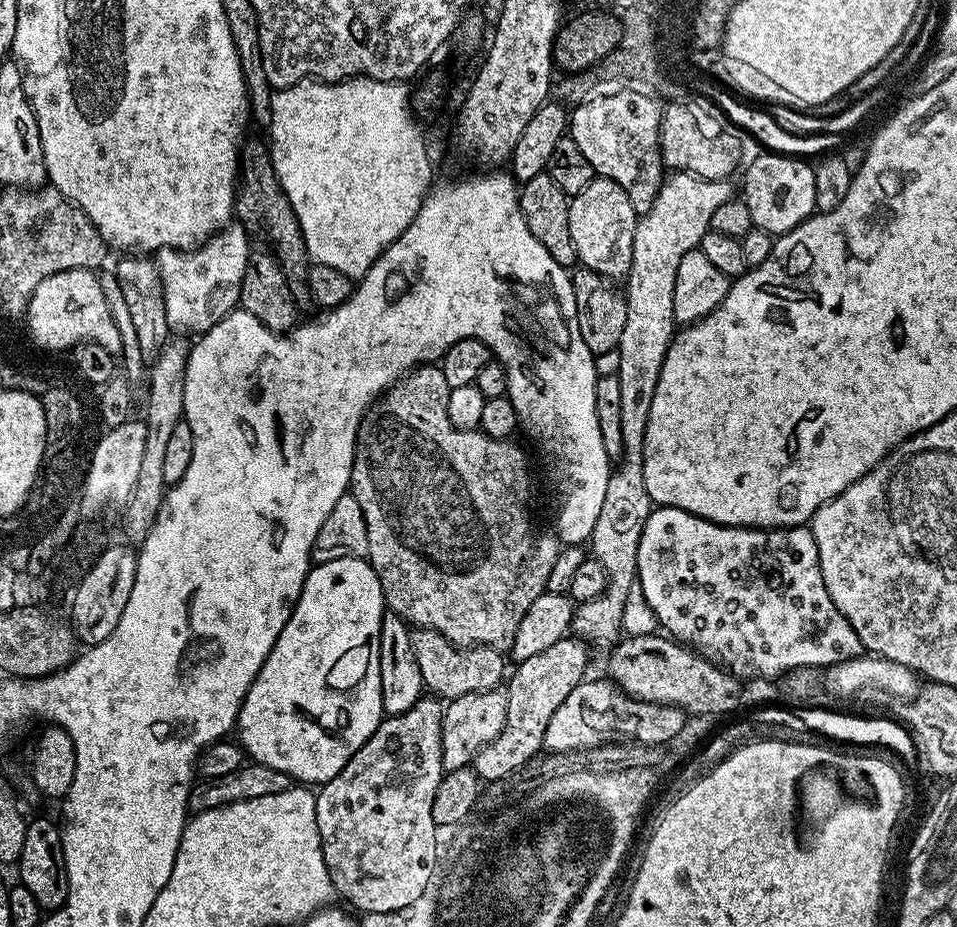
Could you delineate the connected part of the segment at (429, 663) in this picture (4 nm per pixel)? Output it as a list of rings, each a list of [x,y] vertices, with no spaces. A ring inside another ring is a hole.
[[[413,627],[411,634],[414,658],[420,667],[425,689],[441,701],[447,702],[454,698],[462,698],[462,694],[474,694],[501,687],[505,679],[505,653],[483,646],[462,648],[451,644],[442,634],[438,634],[438,630],[429,628]]]

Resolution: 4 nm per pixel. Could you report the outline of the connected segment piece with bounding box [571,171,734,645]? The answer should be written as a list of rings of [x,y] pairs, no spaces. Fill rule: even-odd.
[[[673,171],[671,175],[665,179],[664,185],[660,188],[660,192],[654,198],[654,202],[650,206],[650,210],[643,213],[636,221],[636,229],[634,230],[634,258],[630,262],[630,270],[626,277],[626,327],[622,330],[622,338],[620,339],[620,347],[618,349],[618,357],[620,356],[620,365],[614,368],[614,374],[618,378],[618,387],[621,390],[621,413],[622,413],[622,446],[624,451],[618,457],[618,463],[612,469],[612,476],[606,482],[606,499],[602,501],[602,510],[598,514],[598,522],[594,522],[594,530],[590,547],[592,547],[591,555],[602,562],[602,566],[606,566],[608,571],[608,588],[603,596],[599,596],[597,600],[591,600],[589,604],[581,604],[572,613],[571,631],[577,637],[588,640],[592,636],[591,643],[604,644],[607,640],[615,641],[617,639],[616,631],[621,631],[622,625],[620,619],[624,613],[624,603],[628,597],[628,593],[633,591],[634,581],[636,580],[636,551],[638,550],[638,538],[642,538],[642,526],[646,526],[646,518],[653,510],[653,502],[650,494],[646,494],[646,482],[644,481],[644,443],[646,442],[646,422],[650,422],[650,406],[654,403],[654,389],[658,386],[658,374],[662,374],[662,362],[666,358],[666,350],[670,346],[672,337],[677,331],[678,325],[674,318],[674,278],[678,278],[678,265],[682,262],[682,258],[690,250],[694,250],[700,246],[702,234],[706,234],[710,228],[710,218],[714,215],[714,210],[718,210],[718,206],[722,206],[722,202],[733,199],[731,179],[727,180],[703,180],[701,176],[694,176],[691,172]]]

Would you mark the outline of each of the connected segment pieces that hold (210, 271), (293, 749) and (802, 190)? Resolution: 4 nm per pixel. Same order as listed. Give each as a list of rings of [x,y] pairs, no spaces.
[[[232,222],[191,250],[156,249],[154,263],[162,282],[166,322],[173,333],[209,332],[239,305],[242,274],[246,274],[250,251],[248,239],[250,233],[243,223]]]
[[[347,556],[337,560],[326,560],[308,569],[308,577],[302,586],[302,594],[290,614],[290,622],[282,626],[282,634],[278,634],[278,642],[274,642],[274,650],[262,662],[262,670],[254,678],[248,688],[246,698],[240,707],[240,716],[236,720],[235,731],[240,732],[238,743],[244,749],[247,759],[257,764],[274,766],[274,770],[282,770],[282,774],[291,776],[293,781],[304,786],[319,786],[330,782],[350,762],[350,758],[374,734],[374,730],[385,719],[386,713],[382,706],[382,674],[380,673],[380,631],[384,621],[386,605],[378,574],[367,559],[359,556]]]
[[[765,151],[743,169],[744,192],[742,199],[750,209],[753,228],[766,230],[773,238],[784,236],[794,226],[816,212],[814,202],[814,167],[807,159]]]

